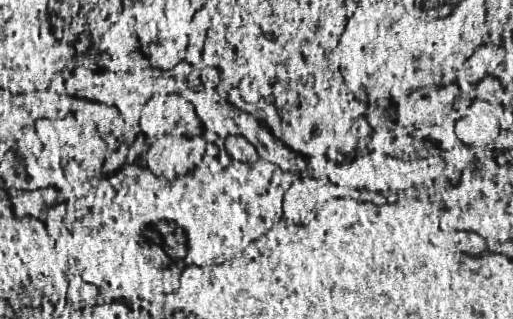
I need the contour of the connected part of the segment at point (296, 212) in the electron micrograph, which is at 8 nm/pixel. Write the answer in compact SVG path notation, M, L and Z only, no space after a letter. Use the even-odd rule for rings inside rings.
M298 175L284 195L284 217L294 223L310 223L328 197L328 189L320 179Z

